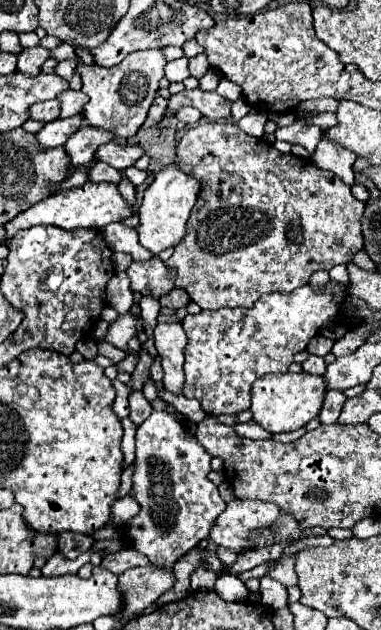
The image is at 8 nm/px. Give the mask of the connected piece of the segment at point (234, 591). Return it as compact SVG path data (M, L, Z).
M223 575L223 577L217 577L217 583L215 583L215 593L225 599L225 601L245 601L249 591L247 587L243 585L243 581L235 575Z

